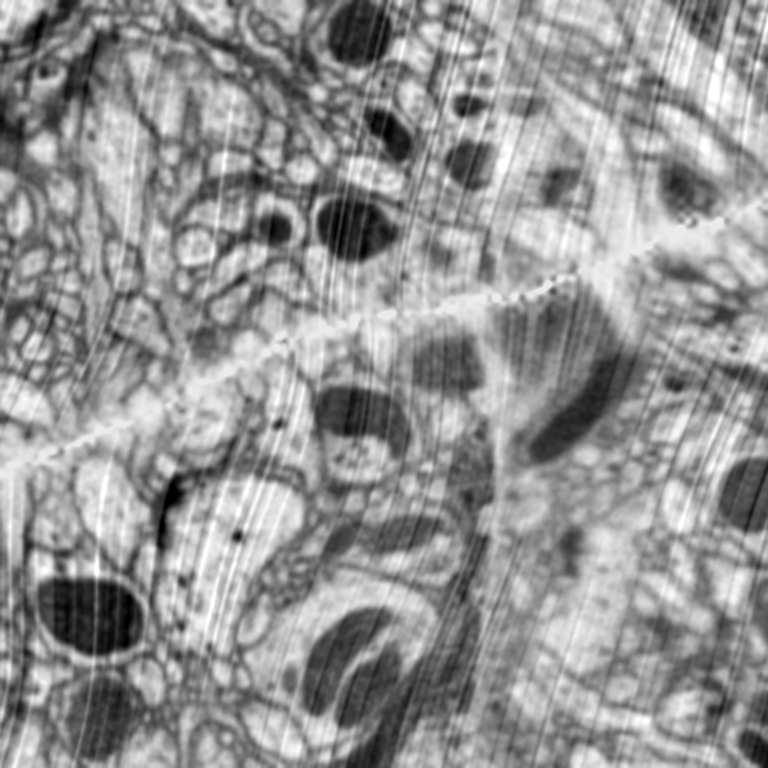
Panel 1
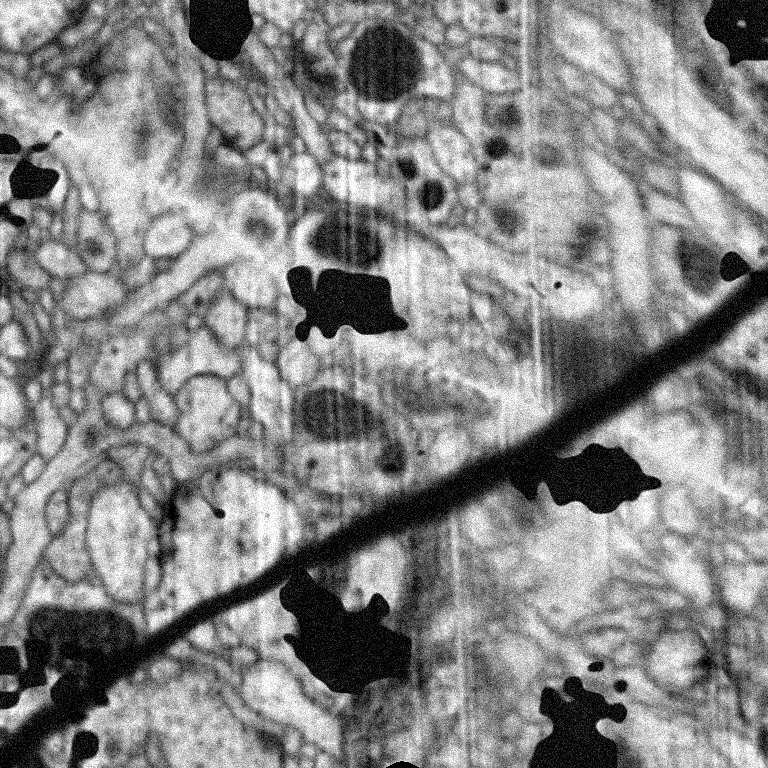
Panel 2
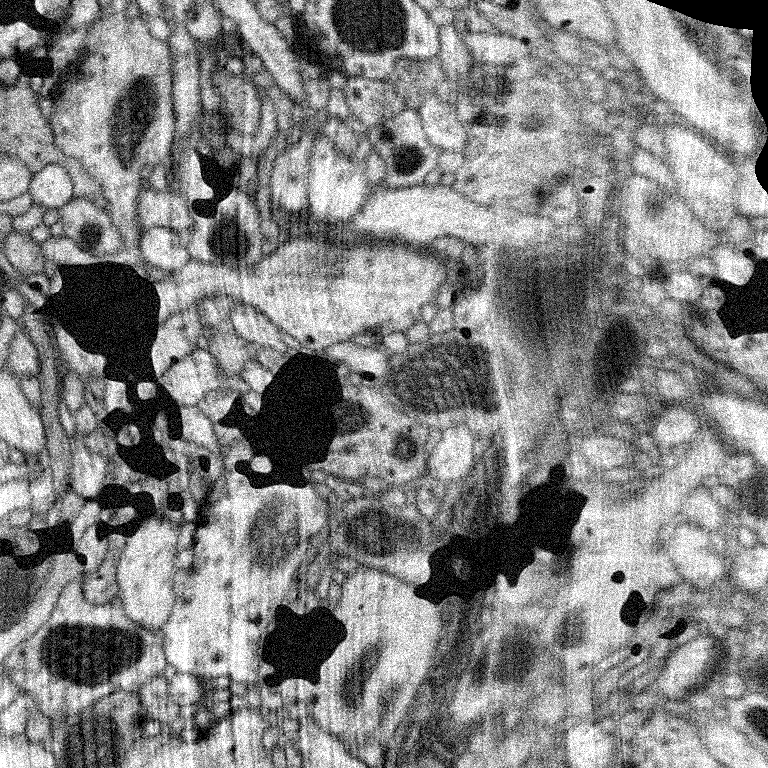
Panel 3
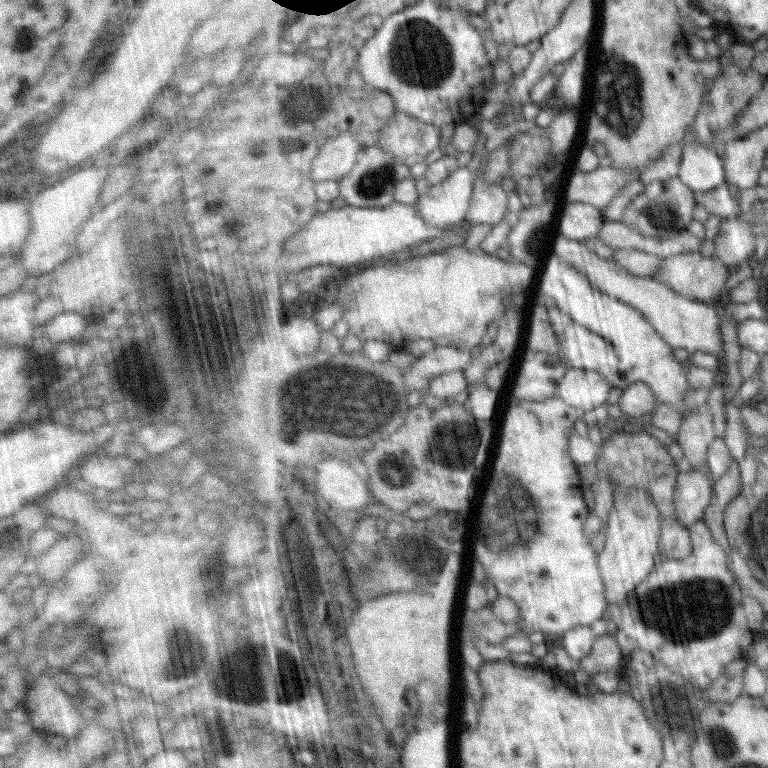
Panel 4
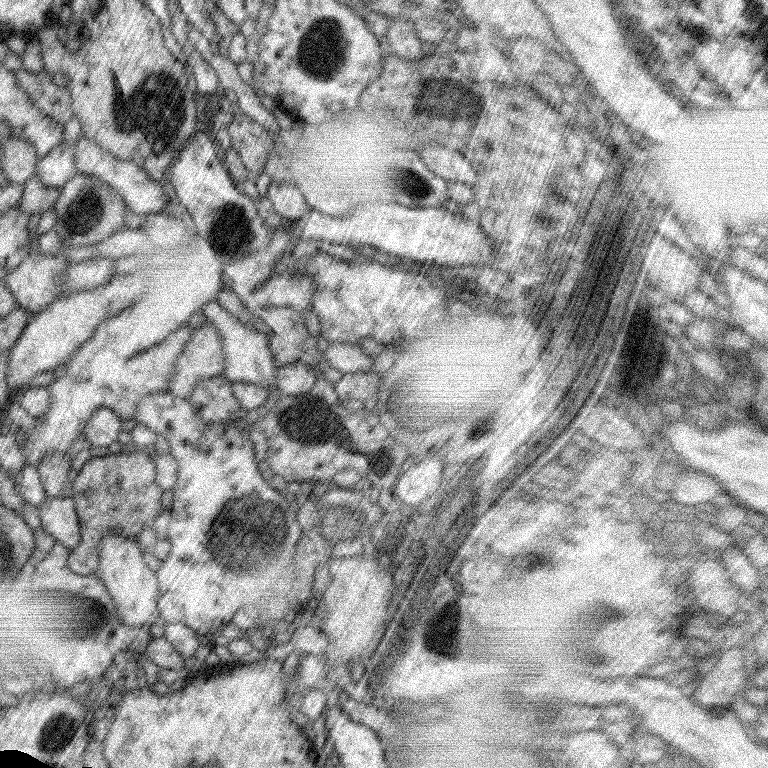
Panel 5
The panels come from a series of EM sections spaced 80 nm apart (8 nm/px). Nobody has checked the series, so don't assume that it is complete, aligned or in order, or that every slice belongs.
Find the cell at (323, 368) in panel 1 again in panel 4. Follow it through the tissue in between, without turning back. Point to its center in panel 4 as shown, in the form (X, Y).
(485, 404)

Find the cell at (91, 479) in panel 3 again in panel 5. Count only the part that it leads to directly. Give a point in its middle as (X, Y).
(52, 471)

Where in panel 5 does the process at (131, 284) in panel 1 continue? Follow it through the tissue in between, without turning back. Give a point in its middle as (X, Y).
(85, 213)

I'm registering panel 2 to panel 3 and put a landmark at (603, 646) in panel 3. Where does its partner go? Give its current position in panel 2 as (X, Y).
(582, 611)

